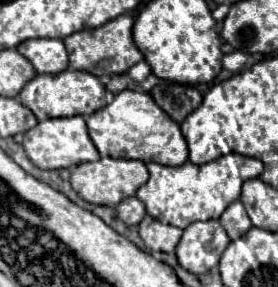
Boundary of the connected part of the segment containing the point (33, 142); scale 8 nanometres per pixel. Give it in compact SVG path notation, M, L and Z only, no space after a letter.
M81 115L57 117L57 119L47 119L37 123L33 129L29 129L23 135L23 149L29 161L39 169L63 169L63 167L75 167L79 163L99 159L99 151L89 139L87 125Z

